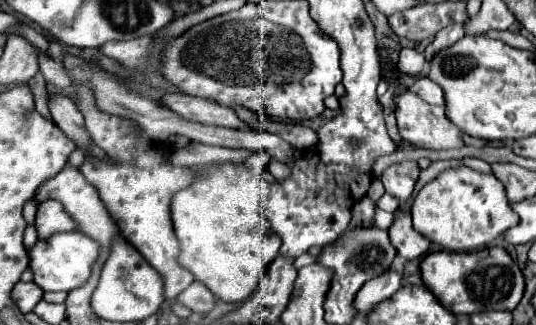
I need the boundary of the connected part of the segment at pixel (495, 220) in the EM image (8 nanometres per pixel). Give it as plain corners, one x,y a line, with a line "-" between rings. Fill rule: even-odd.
465,165
447,169
429,181
411,205
411,219
415,231
447,251
483,249
519,221
509,207
503,183
495,175
485,175

